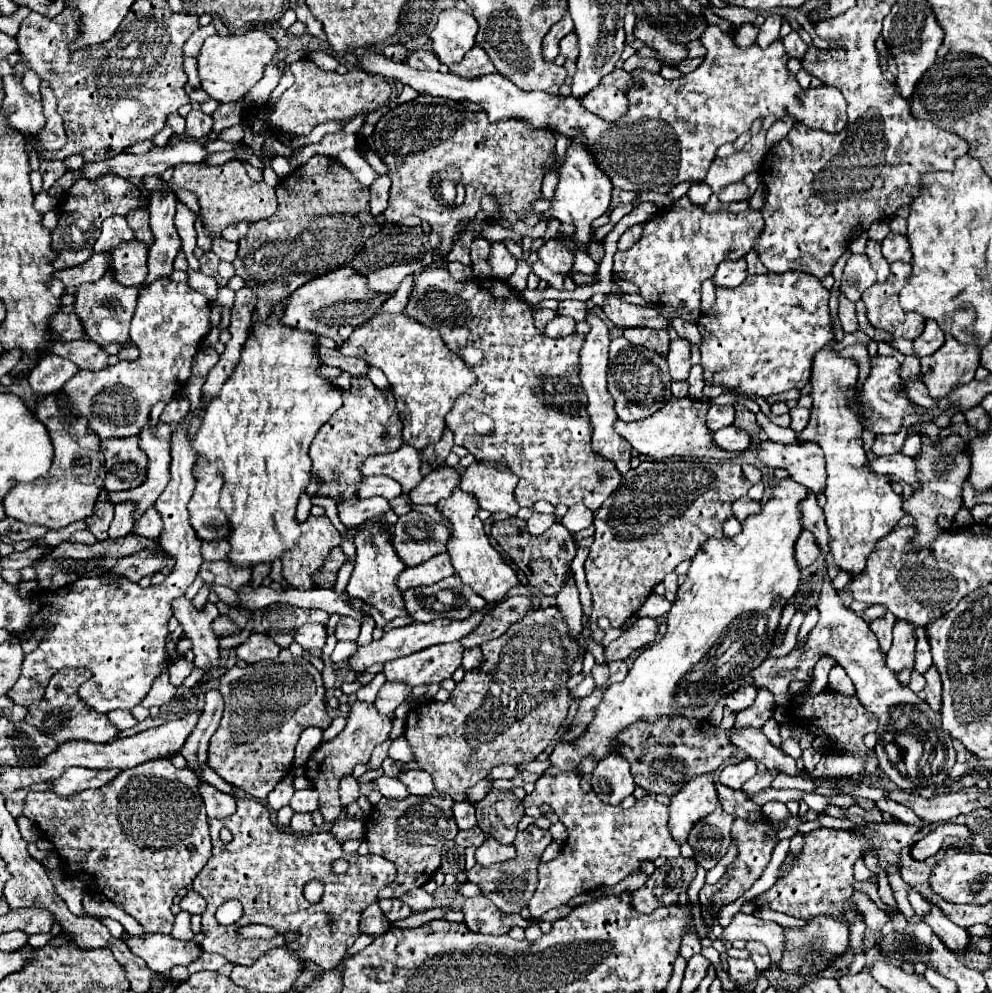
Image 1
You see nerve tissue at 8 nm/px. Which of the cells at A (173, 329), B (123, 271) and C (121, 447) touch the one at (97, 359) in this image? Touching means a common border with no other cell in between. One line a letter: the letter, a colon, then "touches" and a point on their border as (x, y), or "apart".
A: touches (93, 369)
B: apart
C: apart

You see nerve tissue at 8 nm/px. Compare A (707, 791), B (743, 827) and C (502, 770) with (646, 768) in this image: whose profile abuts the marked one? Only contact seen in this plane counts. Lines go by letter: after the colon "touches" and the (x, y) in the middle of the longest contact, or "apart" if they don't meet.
A: touches (690, 779)
B: apart
C: apart

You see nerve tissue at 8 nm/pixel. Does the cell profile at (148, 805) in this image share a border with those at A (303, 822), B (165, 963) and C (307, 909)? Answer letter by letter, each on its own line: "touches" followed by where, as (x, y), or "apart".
A: apart
B: touches (158, 932)
C: touches (211, 851)

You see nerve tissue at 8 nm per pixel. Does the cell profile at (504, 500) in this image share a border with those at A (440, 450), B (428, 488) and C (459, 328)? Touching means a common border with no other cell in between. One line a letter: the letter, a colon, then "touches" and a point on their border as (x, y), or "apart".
A: apart
B: touches (460, 478)
C: touches (507, 470)

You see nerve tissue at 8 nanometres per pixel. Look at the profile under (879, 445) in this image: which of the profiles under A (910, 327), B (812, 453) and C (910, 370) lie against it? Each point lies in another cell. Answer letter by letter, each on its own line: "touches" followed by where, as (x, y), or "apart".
A: apart
B: apart
C: apart

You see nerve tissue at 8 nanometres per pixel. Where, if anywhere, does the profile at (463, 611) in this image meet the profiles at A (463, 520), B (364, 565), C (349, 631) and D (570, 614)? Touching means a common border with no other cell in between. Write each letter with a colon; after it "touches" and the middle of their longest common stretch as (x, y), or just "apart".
A: touches (471, 589)
B: touches (404, 603)
C: apart
D: apart

